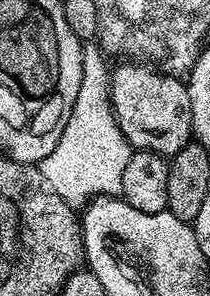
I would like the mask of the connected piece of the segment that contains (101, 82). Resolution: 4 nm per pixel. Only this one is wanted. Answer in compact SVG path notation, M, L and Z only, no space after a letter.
M86 51L82 55L83 74L71 118L67 118L67 126L63 126L59 142L55 142L55 150L51 150L39 165L43 178L51 182L55 194L74 206L84 205L94 196L117 196L123 186L123 169L134 153L119 130L109 100L110 65L105 65L106 57L97 52Z

